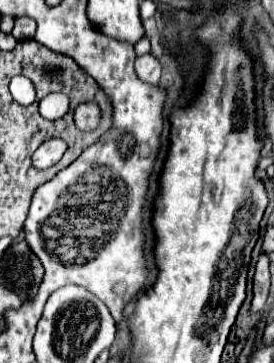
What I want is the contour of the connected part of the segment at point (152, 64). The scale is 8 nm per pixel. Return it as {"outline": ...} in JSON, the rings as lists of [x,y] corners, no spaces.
{"outline":[[[150,53],[136,59],[136,75],[140,81],[148,85],[158,85],[160,79],[160,63]]]}

